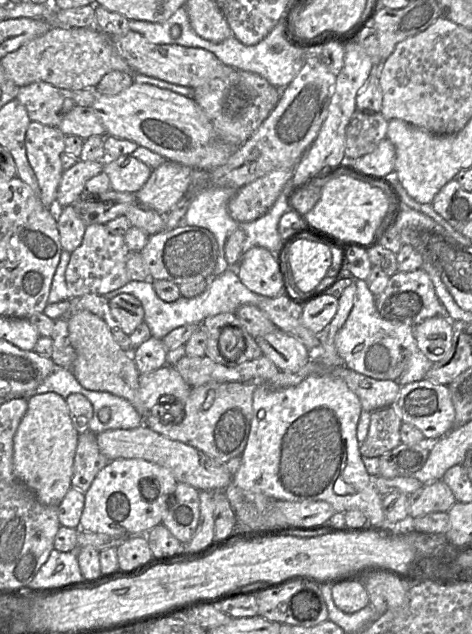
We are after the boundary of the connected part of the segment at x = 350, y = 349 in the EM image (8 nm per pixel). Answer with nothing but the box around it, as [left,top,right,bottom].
[335,279,434,386]

